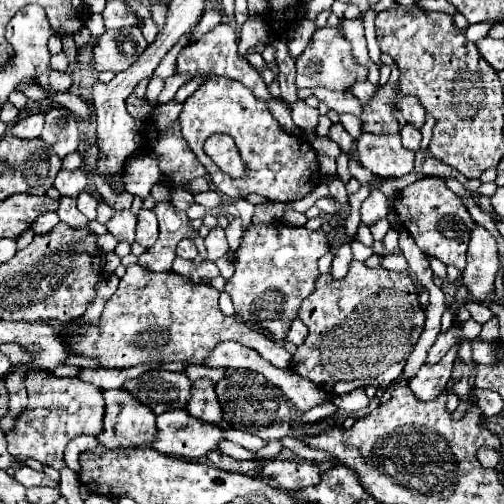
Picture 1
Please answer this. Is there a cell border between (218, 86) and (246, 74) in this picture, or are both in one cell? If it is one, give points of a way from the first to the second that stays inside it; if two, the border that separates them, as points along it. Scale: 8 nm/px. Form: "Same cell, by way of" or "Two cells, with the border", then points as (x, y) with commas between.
Two cells, with the border (207, 78), (222, 76), (240, 81), (240, 83), (243, 83), (250, 89), (256, 99), (266, 104), (266, 107), (276, 120)

